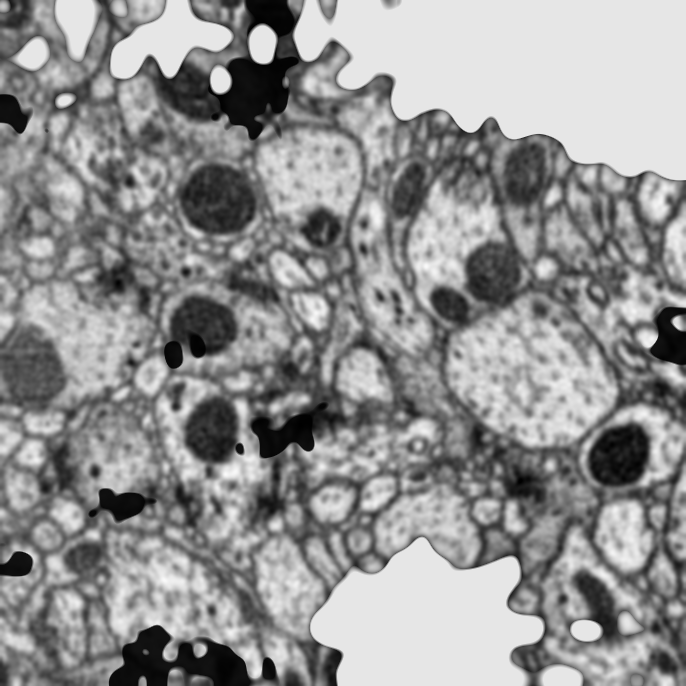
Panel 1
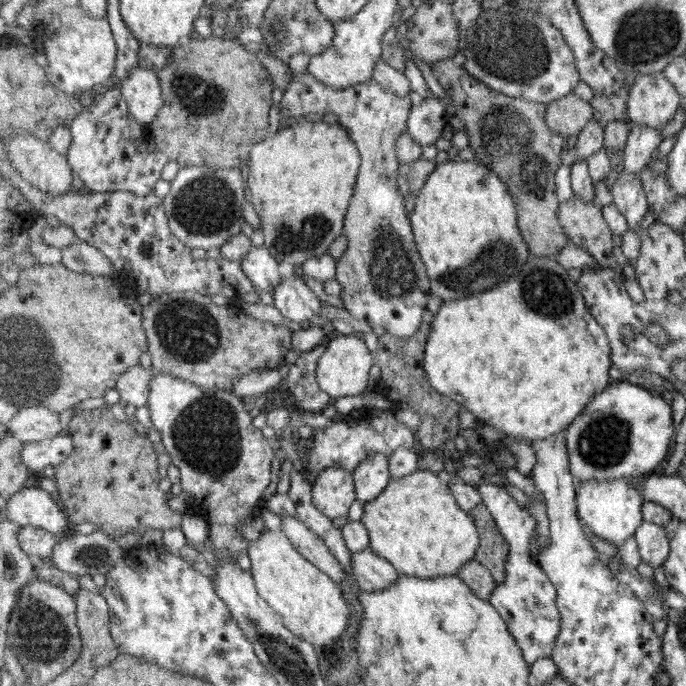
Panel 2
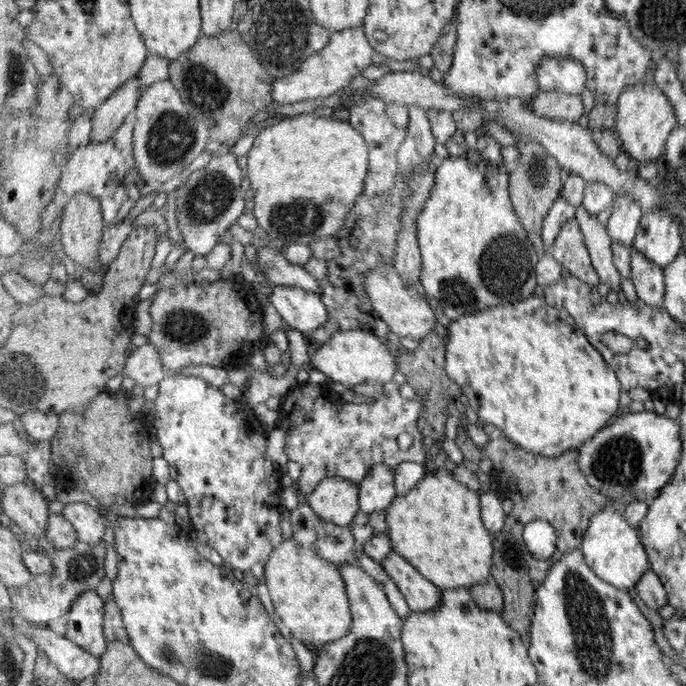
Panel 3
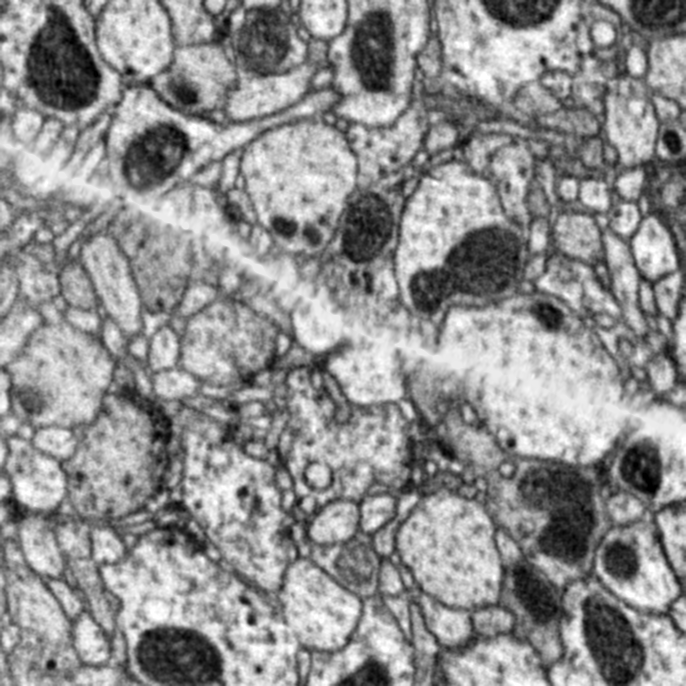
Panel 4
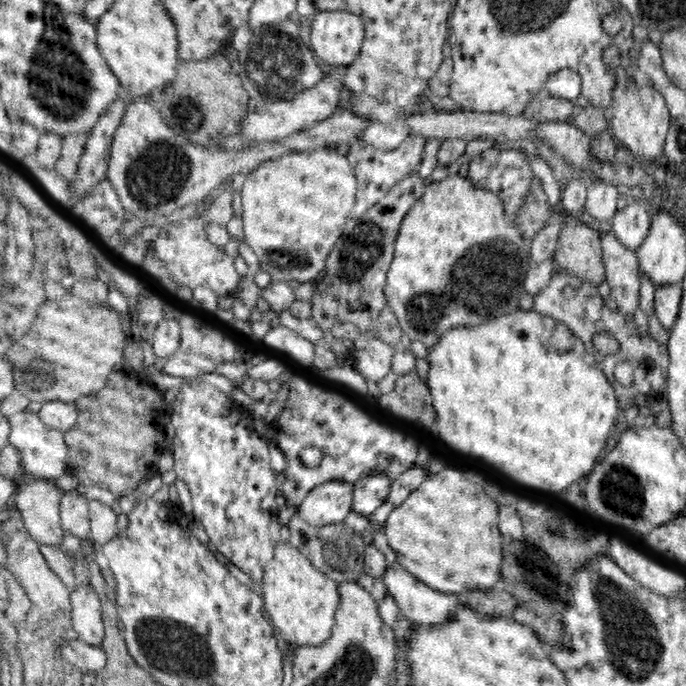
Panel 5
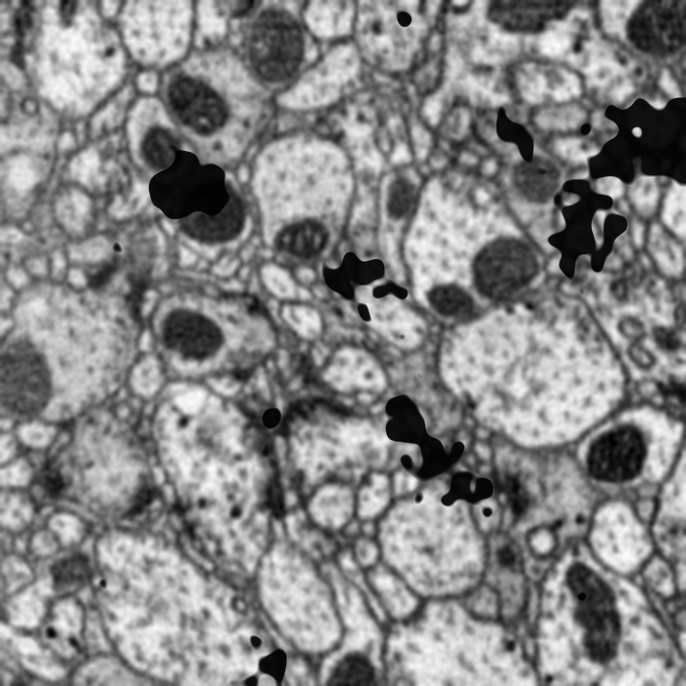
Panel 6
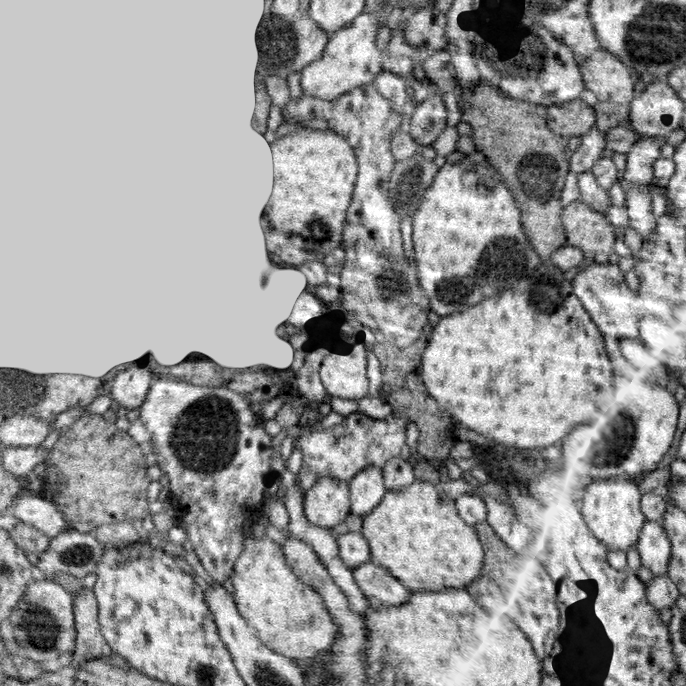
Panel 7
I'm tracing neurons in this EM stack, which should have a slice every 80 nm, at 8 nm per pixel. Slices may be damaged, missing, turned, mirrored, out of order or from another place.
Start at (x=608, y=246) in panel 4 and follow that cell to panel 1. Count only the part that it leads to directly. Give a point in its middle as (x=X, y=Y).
(x=583, y=203)

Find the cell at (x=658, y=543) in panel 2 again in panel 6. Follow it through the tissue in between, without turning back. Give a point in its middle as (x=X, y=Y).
(x=660, y=574)

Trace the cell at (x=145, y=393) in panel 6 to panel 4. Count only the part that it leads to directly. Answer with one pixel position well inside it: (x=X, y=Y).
(x=165, y=352)

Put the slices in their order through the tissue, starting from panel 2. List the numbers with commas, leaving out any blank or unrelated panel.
2, 7, 1, 6, 3, 5, 4

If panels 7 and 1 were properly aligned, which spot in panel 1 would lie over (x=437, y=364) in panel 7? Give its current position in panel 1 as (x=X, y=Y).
(x=456, y=373)

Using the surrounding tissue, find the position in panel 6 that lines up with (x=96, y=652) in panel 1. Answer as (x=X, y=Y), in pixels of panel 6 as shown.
(x=91, y=657)

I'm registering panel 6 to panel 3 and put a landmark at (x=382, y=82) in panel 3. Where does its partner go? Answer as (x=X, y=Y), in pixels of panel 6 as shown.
(x=367, y=100)

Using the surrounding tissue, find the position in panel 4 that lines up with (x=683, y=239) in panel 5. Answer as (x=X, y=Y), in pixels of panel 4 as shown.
(x=675, y=226)

